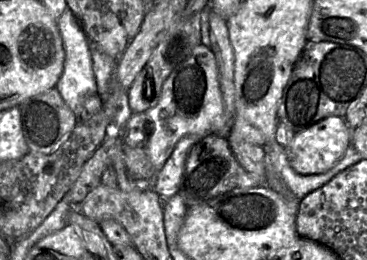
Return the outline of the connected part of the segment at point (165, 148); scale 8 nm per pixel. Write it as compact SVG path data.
M202 43L179 63L163 82L157 104L145 111L153 121L153 131L145 149L155 170L160 172L176 144L185 136L216 134L226 137L225 116L219 84L219 70L215 55Z

